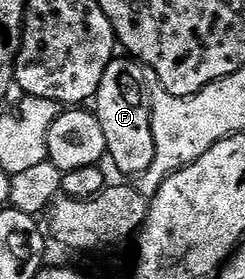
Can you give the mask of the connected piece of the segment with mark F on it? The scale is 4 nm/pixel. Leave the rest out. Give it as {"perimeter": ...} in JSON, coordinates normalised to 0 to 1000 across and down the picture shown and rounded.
{"perimeter":[[[535,204],[461,208],[384,358],[384,409],[416,448],[433,491],[433,556],[506,627],[567,634],[596,627],[612,591],[629,591],[629,477],[620,473],[620,358],[608,315],[588,315],[596,254],[559,215]]]}

